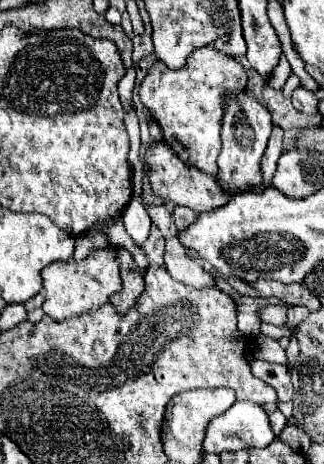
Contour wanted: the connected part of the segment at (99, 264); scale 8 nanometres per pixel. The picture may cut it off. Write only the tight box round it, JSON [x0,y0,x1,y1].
[44,245,122,319]

